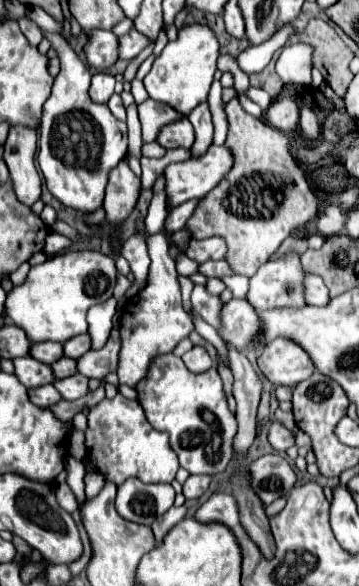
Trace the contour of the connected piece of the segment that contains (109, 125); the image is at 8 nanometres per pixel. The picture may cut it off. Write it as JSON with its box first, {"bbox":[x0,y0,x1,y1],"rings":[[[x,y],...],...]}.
{"bbox":[37,32,127,212],"rings":[[[45,32],[59,60],[61,72],[55,78],[49,100],[43,104],[39,126],[37,162],[47,190],[65,206],[95,212],[103,204],[107,174],[127,156],[127,124],[119,122],[107,104],[95,104],[89,98],[91,72],[73,52],[73,48],[55,32]]]}

